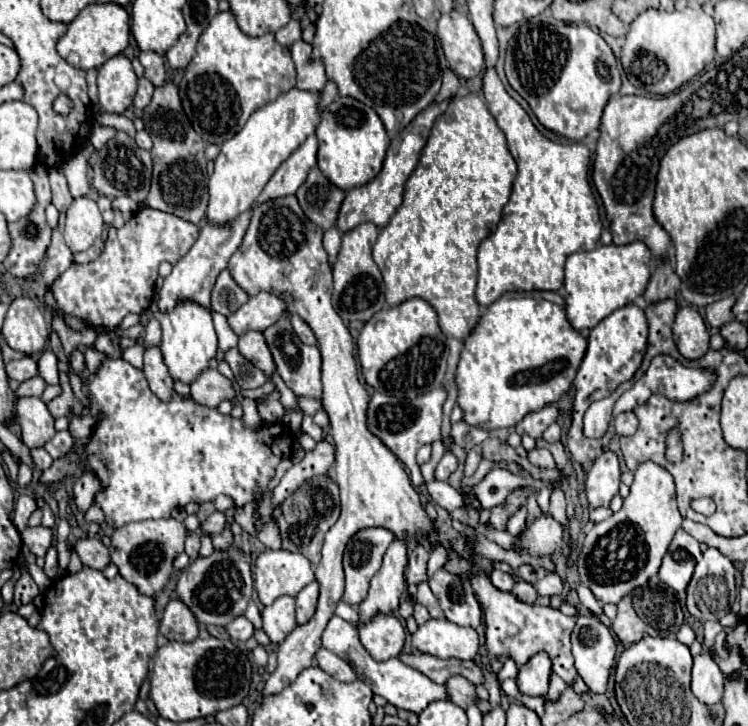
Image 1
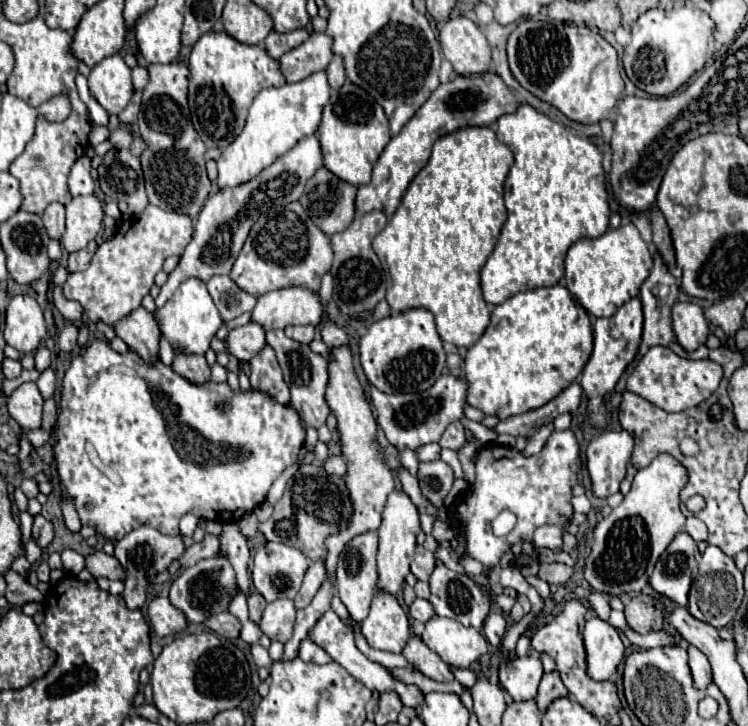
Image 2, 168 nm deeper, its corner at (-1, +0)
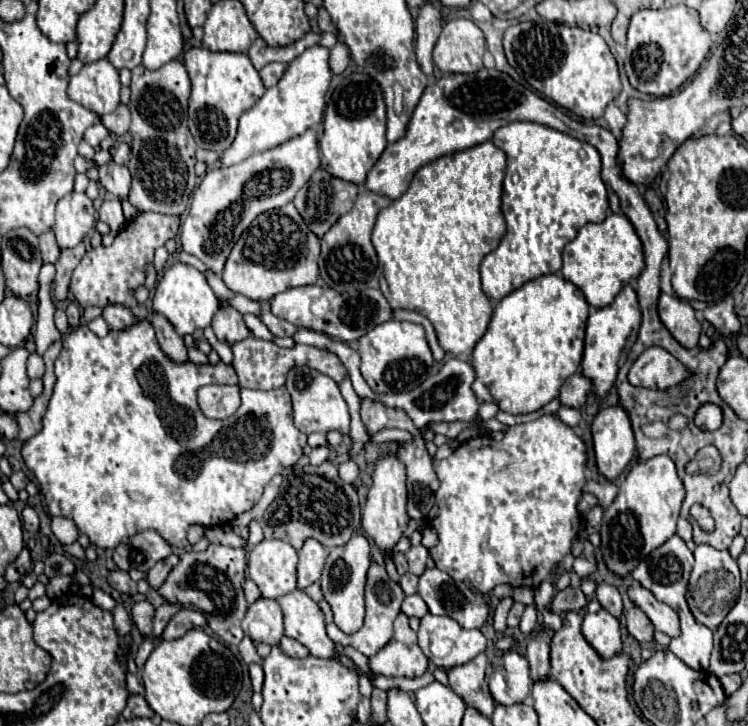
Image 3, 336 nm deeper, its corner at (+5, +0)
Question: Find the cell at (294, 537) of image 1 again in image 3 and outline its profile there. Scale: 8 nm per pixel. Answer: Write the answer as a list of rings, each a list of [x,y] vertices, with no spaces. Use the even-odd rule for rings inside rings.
[[[325,461],[317,467],[307,465],[287,475],[277,499],[267,507],[261,517],[265,539],[283,539],[295,549],[301,549],[303,541],[309,537],[315,537],[325,547],[345,545],[359,525],[361,515],[355,487],[341,481],[337,467],[331,461]]]

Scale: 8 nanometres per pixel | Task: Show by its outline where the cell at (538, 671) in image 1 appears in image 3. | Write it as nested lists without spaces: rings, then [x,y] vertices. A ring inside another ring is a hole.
[[[517,651],[503,653],[497,661],[489,665],[487,683],[491,697],[501,705],[517,705],[531,691],[529,663]]]

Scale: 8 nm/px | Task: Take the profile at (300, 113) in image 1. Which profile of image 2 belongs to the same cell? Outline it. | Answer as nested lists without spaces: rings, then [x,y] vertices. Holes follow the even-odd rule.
[[[319,71],[309,75],[299,83],[285,83],[283,87],[263,89],[251,109],[241,135],[221,153],[217,159],[217,187],[239,187],[255,179],[263,169],[267,169],[275,159],[293,149],[303,137],[315,135],[321,123],[321,111],[329,101],[327,73]]]

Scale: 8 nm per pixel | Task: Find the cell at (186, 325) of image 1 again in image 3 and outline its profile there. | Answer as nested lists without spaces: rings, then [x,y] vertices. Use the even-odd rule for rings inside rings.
[[[175,261],[173,265],[165,267],[163,277],[155,287],[153,309],[165,315],[179,335],[185,335],[185,333],[193,333],[195,329],[205,329],[211,325],[213,313],[219,309],[219,299],[215,297],[213,289],[207,283],[207,277],[201,271],[197,271],[187,263]]]

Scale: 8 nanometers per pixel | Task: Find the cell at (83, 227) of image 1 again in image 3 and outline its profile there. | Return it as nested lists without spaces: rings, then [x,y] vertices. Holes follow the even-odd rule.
[[[67,193],[55,207],[53,233],[61,249],[75,247],[95,225],[95,209],[85,193]]]

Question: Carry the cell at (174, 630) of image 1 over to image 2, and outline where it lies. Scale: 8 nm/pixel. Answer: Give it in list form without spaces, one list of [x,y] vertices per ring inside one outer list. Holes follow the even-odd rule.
[[[155,597],[147,607],[149,623],[159,637],[175,637],[187,629],[187,617],[167,597]]]

